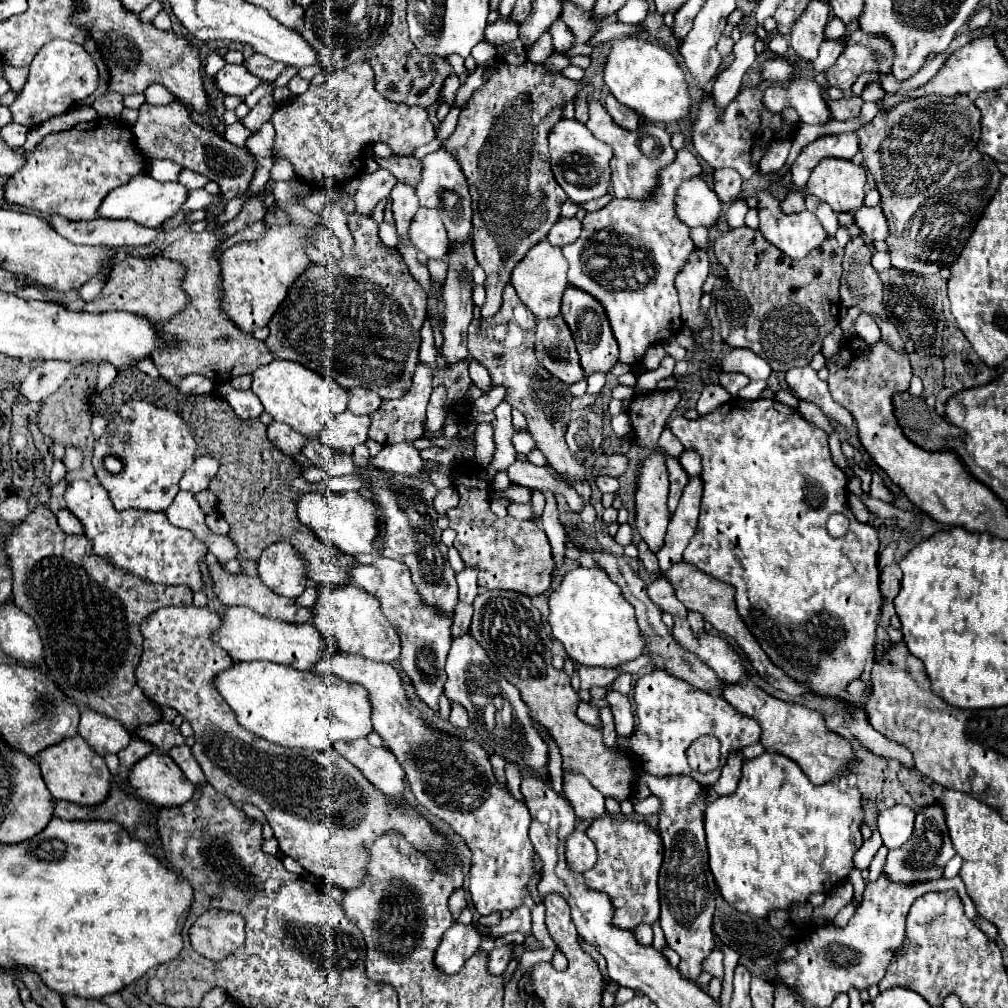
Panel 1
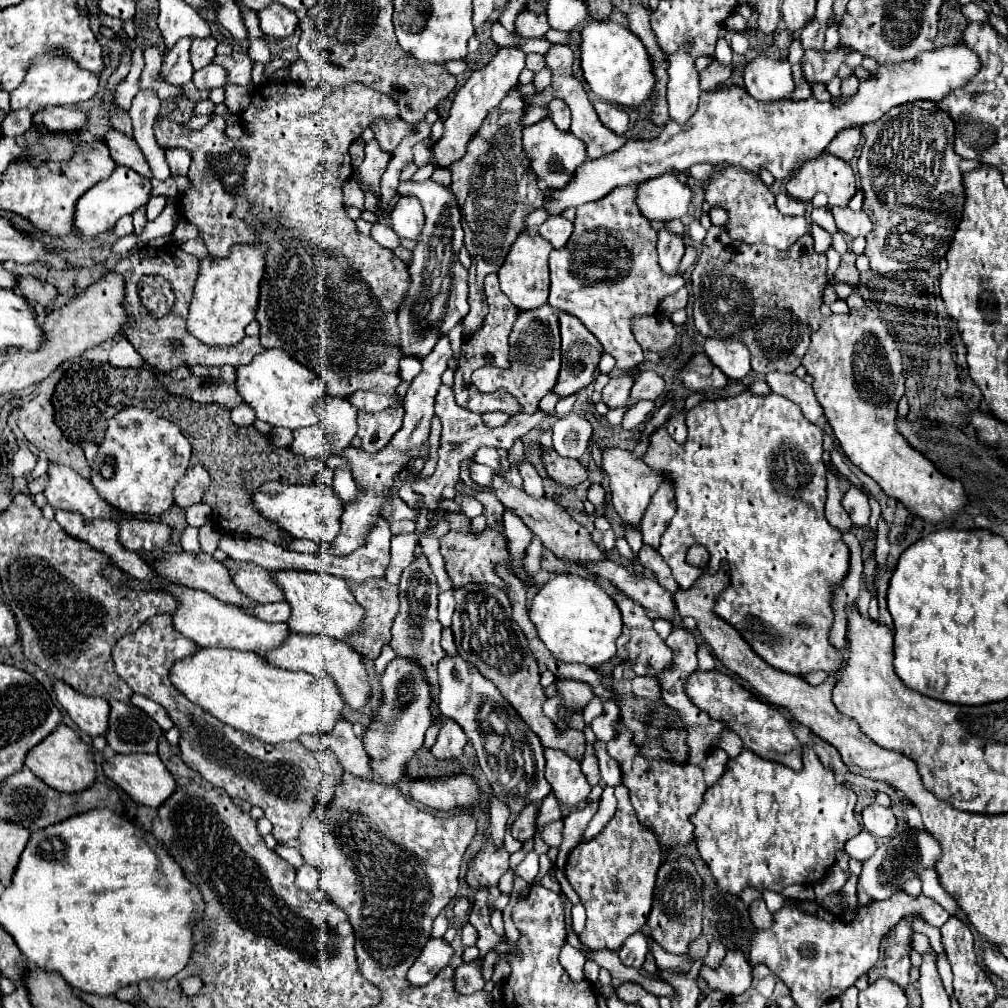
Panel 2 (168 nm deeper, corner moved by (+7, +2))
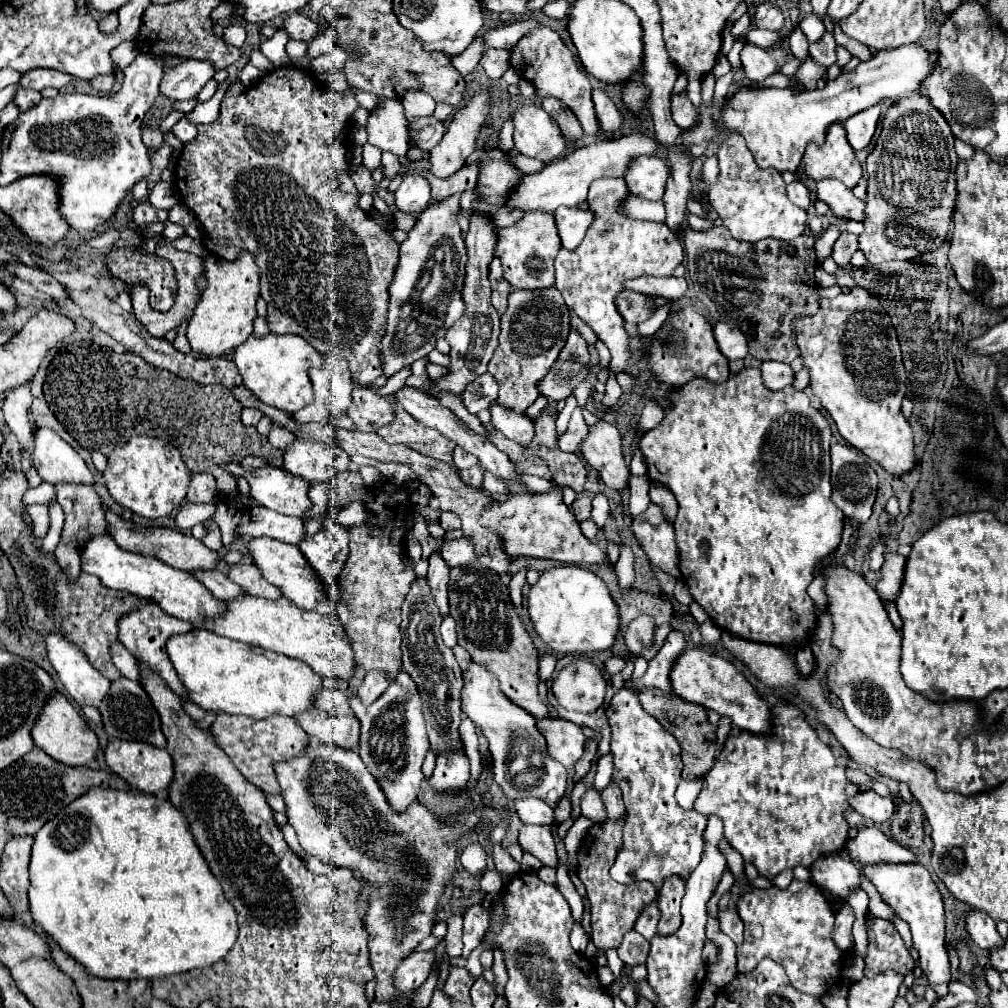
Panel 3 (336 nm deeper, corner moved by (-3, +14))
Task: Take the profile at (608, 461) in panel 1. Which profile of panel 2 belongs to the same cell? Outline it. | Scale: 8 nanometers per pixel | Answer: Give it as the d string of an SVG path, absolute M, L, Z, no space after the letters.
M541 446L541 462L547 470L547 476L555 480L559 486L575 488L583 480L587 480L587 470L577 462L569 458L561 458L557 452Z

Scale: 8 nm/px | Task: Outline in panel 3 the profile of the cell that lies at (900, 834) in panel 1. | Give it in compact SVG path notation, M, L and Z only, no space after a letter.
M873 790L859 792L859 794L851 800L851 806L853 806L855 812L863 814L865 818L871 818L875 824L887 822L887 820L891 820L893 814L895 814L893 798L883 798L883 796L879 796L877 792L873 792Z

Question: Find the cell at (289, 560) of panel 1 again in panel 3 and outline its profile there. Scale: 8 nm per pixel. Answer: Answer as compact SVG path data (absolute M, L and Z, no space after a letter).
M249 562L249 564L235 564L235 566L229 570L227 576L229 576L235 584L243 586L243 590L245 590L247 594L251 594L251 596L261 596L261 598L271 598L271 600L277 600L277 598L283 596L281 590L277 590L277 586L269 584L269 582L263 578L261 570L259 570L253 562Z

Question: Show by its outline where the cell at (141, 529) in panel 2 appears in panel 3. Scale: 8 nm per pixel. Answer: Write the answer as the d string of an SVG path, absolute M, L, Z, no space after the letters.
M39 428L33 436L33 466L39 476L49 484L87 484L95 486L93 474L83 458L53 430Z

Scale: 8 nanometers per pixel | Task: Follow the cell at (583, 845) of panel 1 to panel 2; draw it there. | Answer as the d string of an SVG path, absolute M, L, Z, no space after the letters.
M563 820L551 822L543 828L535 826L535 834L539 834L547 846L555 846L555 848L561 846L561 830L563 830Z

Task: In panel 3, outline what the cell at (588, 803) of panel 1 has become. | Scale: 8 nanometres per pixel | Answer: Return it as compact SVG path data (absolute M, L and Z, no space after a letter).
M549 718L549 720L539 720L539 728L547 738L549 756L561 762L563 766L575 766L585 746L585 736L581 726L569 720Z

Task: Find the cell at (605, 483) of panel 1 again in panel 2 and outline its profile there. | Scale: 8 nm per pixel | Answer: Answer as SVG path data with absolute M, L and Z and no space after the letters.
M593 484L587 492L587 500L595 506L595 510L599 510L603 506L603 500L605 500L605 490L599 484Z

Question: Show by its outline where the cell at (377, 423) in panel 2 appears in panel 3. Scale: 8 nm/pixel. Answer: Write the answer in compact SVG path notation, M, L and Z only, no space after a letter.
M355 388L353 404L351 410L347 410L347 416L357 424L359 432L377 432L395 418L395 412L391 402L379 396L375 390Z

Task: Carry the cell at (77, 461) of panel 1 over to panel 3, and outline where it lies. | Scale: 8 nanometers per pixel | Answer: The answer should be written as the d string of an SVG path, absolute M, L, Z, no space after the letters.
M42 482L36 488L30 488L23 496L25 506L49 503L55 497L55 486Z

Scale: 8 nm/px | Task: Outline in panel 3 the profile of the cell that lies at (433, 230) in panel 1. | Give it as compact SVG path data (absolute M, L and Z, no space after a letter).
M405 176L399 190L395 192L395 206L409 214L421 214L431 200L431 186L421 176Z

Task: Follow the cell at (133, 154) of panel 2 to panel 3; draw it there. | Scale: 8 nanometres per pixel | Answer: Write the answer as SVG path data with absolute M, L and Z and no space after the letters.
M159 180L159 182L153 186L151 194L149 194L149 202L151 202L155 208L169 210L169 208L171 208L171 206L175 206L179 200L177 200L175 192L171 190L171 184L169 184L169 182Z

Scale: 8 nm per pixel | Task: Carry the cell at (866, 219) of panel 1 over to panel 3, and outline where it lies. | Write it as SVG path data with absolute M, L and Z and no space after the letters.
M825 178L817 182L817 198L827 202L833 214L839 218L857 220L857 222L865 218L865 202L855 198L853 192L835 178Z

